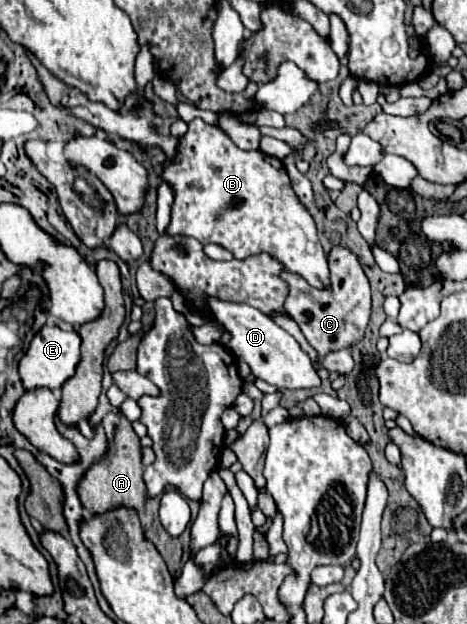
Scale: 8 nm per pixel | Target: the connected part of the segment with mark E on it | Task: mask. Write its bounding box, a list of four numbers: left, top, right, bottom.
[20,325,80,389]

